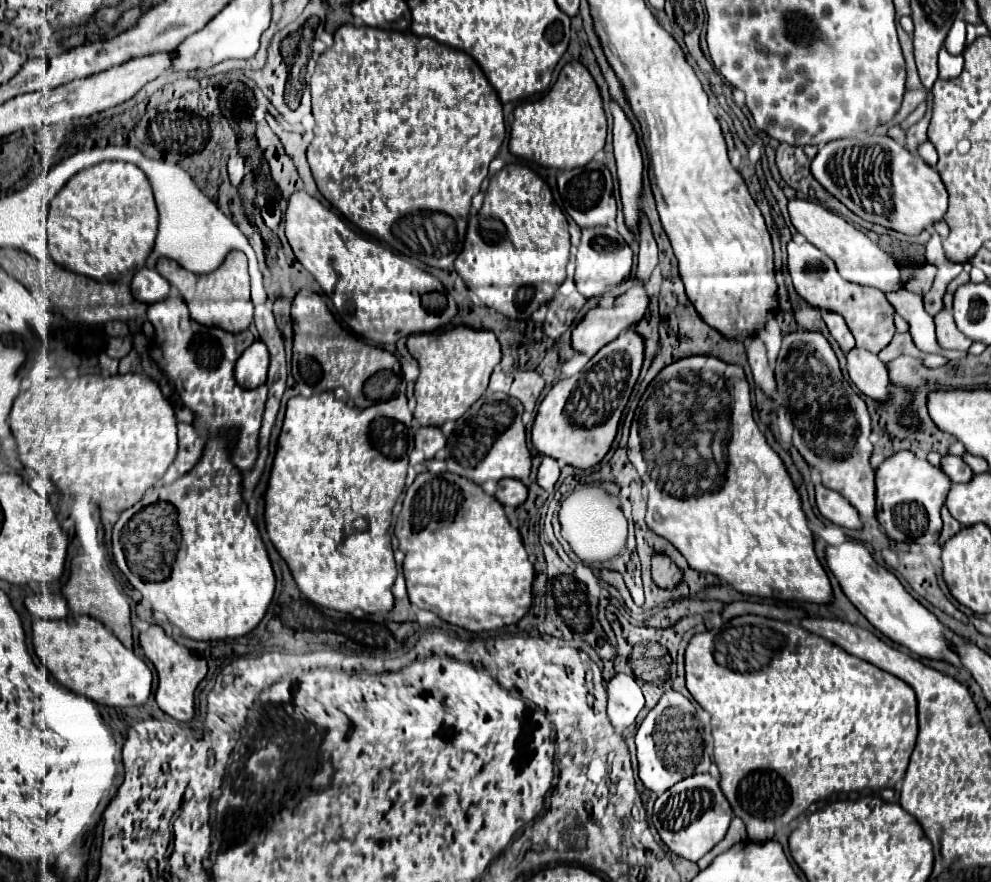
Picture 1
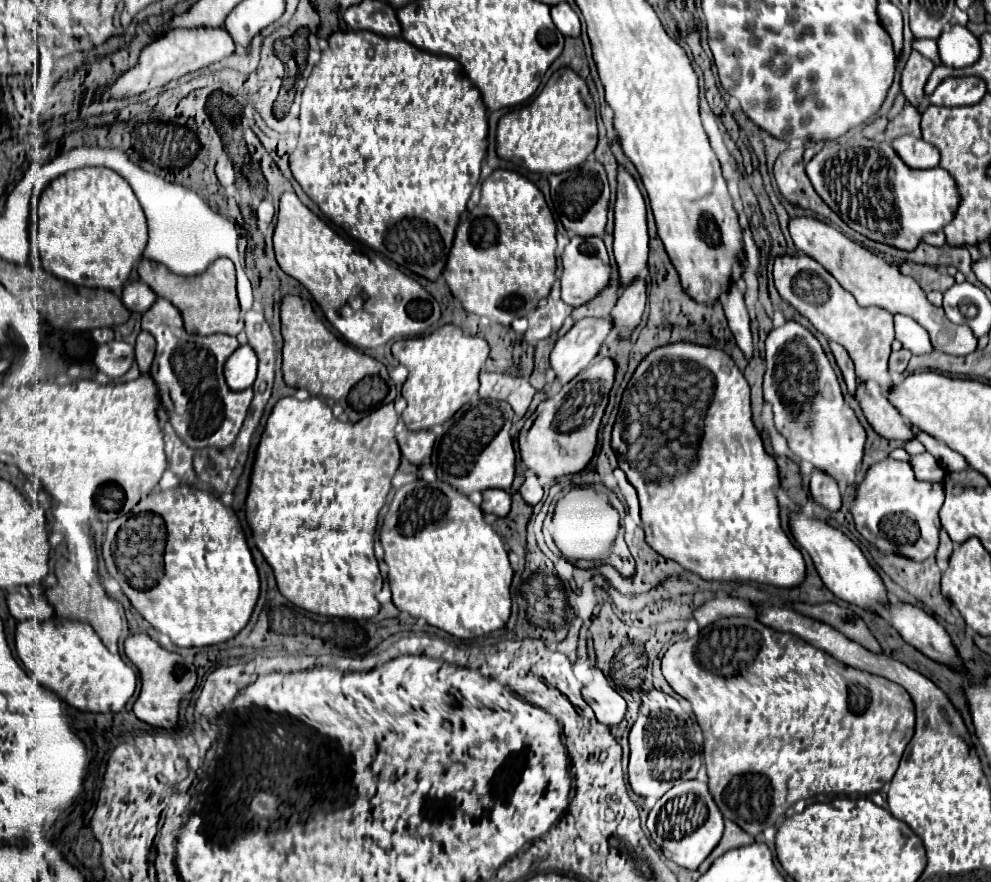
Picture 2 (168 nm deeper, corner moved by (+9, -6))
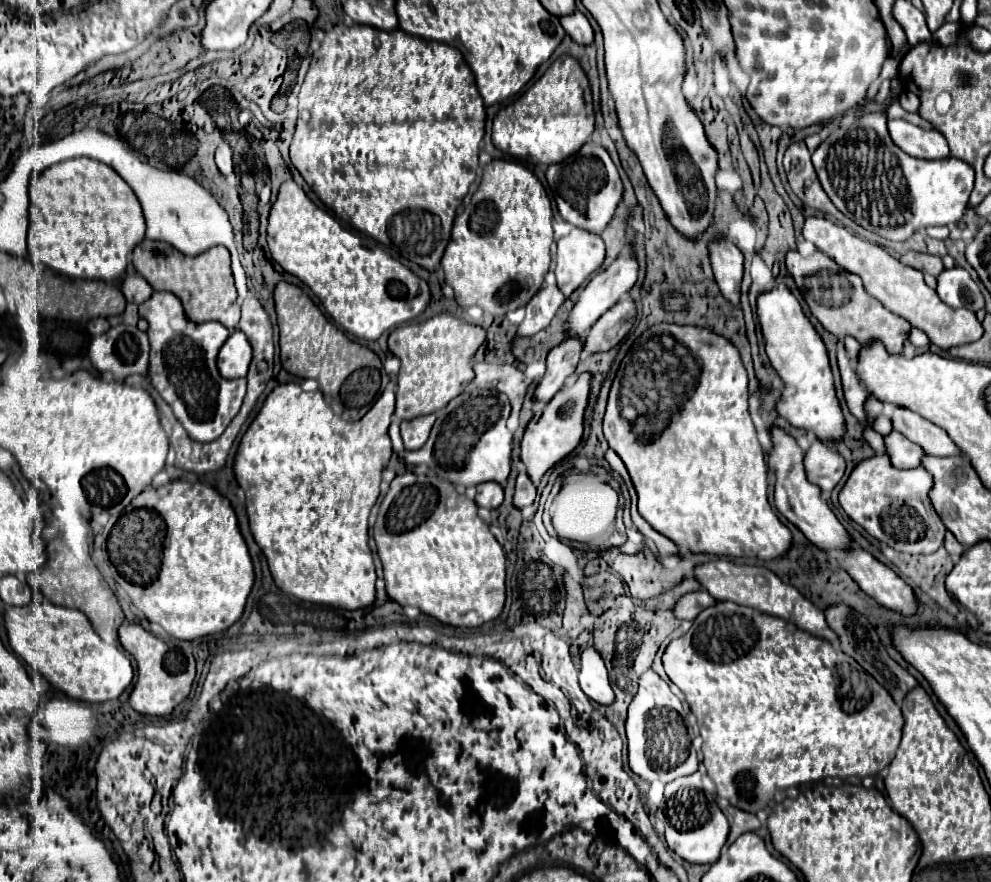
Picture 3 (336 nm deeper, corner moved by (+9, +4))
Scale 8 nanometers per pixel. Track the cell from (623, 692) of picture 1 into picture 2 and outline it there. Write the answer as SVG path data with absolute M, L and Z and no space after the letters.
M596 670L594 680L582 688L582 696L594 710L596 720L608 728L618 726L628 712L624 696L610 686L610 682L600 670Z

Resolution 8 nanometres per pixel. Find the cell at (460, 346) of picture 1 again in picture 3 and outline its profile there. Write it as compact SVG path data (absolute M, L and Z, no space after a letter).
M438 314L422 324L406 324L390 332L388 348L400 358L396 416L412 420L444 408L474 378L472 356L484 342L486 332L480 326L462 324L454 316Z

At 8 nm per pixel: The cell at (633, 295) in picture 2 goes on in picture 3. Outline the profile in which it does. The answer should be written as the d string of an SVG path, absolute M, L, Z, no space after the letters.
M630 298L620 300L604 318L600 318L584 338L584 350L590 354L606 352L618 346L634 326L634 302Z

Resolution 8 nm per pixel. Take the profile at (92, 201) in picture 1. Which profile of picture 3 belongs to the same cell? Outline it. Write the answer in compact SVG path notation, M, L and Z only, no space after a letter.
M90 158L64 160L30 182L28 250L34 262L70 278L120 278L128 256L144 240L146 222L132 188L102 162Z

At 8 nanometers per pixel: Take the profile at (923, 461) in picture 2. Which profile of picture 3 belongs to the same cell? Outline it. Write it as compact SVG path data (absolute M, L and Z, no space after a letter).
M890 432L884 436L886 454L890 456L892 466L896 468L916 468L920 466L920 458L924 456L924 450L904 438L900 432Z

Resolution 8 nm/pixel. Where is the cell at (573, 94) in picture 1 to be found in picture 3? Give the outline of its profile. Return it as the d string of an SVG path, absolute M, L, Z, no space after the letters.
M572 56L556 58L540 80L536 80L522 96L510 106L502 108L492 126L492 144L512 156L532 160L532 164L558 164L576 154L594 132L592 92L588 78Z

